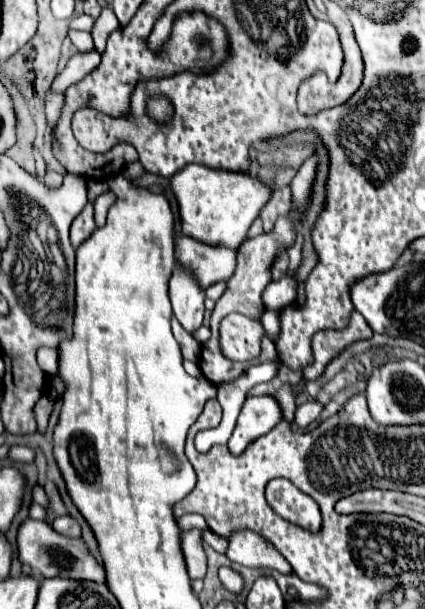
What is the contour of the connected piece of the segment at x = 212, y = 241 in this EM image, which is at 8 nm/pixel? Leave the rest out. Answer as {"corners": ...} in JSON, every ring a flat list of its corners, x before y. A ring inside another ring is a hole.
{"corners":[[188,164,178,170,170,178,170,190,178,202,184,236,210,246,228,246,232,250,242,244,250,224,256,220,260,208,270,200,272,194,270,186,252,178,250,174,220,172,200,164]]}

